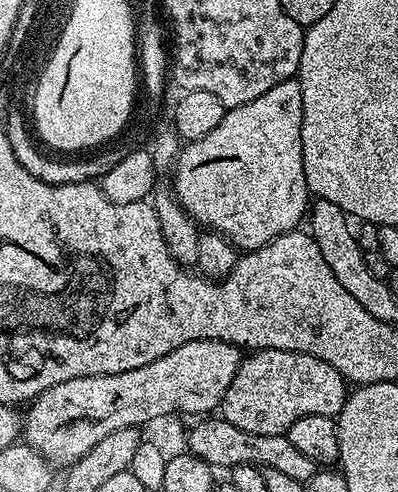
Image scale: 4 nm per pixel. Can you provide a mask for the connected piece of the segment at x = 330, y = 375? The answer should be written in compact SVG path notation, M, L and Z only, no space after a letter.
M259 348L250 351L242 359L239 370L235 370L219 412L231 426L239 426L239 430L280 436L288 433L291 422L299 422L307 414L336 417L346 395L347 381L335 366L306 352Z

